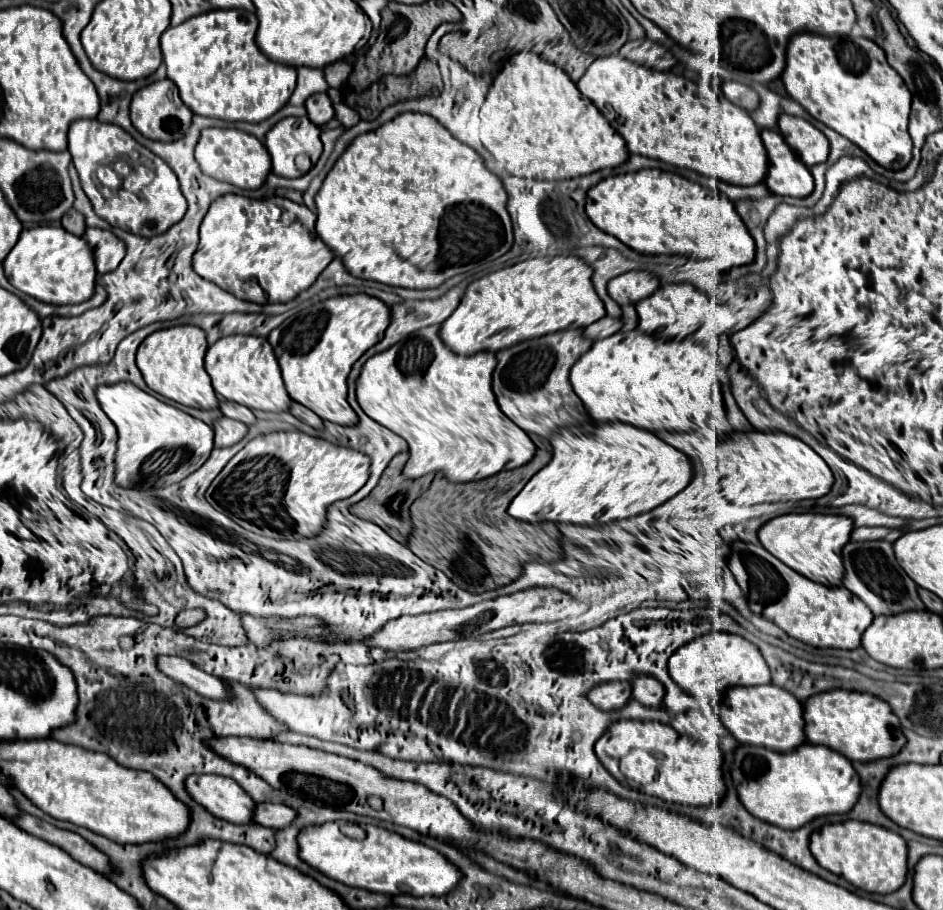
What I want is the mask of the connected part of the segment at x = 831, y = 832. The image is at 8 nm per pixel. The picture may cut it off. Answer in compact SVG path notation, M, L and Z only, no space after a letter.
M858 820L826 824L810 836L810 852L822 868L844 876L850 884L866 892L894 892L906 880L906 840L896 832L890 832L876 824Z

